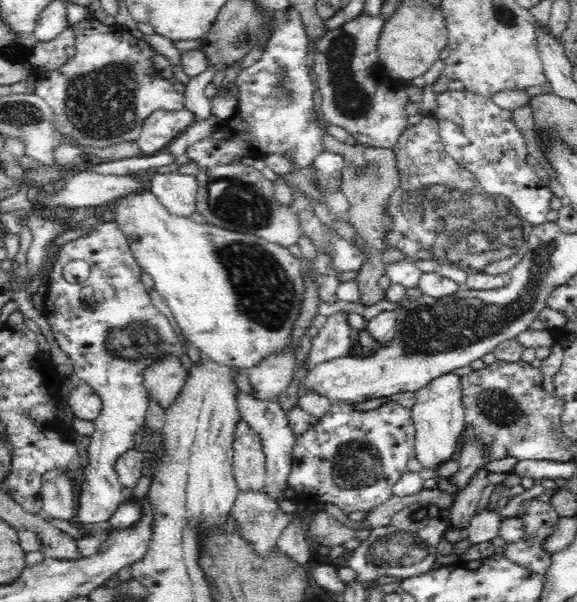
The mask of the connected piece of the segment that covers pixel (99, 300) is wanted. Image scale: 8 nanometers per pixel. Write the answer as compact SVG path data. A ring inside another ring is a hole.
M108 217L102 218L97 227L87 235L70 240L62 246L58 259L49 272L48 293L45 295L45 318L50 330L73 365L73 372L78 381L94 389L102 399L102 410L94 421L94 432L90 436L90 444L86 449L88 460L84 463L85 481L80 484L78 496L77 521L82 524L98 524L106 522L116 509L124 502L122 485L119 483L115 464L119 456L127 450L134 449L134 434L145 424L144 416L148 410L149 395L143 386L146 366L162 359L166 355L180 358L181 343L170 320L152 305L146 286L140 279L142 269L136 263L130 249L129 241L118 223ZM71 260L84 260L90 265L89 277L81 283L70 283L62 277L62 268Z

